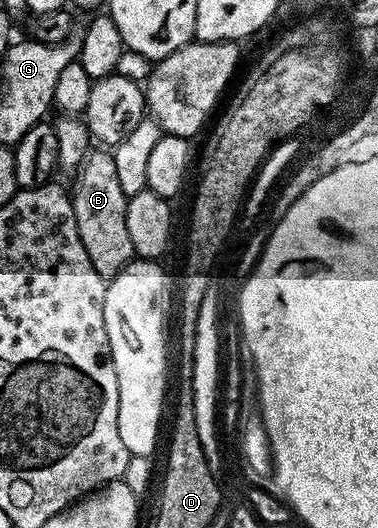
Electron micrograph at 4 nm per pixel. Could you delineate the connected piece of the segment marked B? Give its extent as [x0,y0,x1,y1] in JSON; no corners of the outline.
[72,151,135,280]

